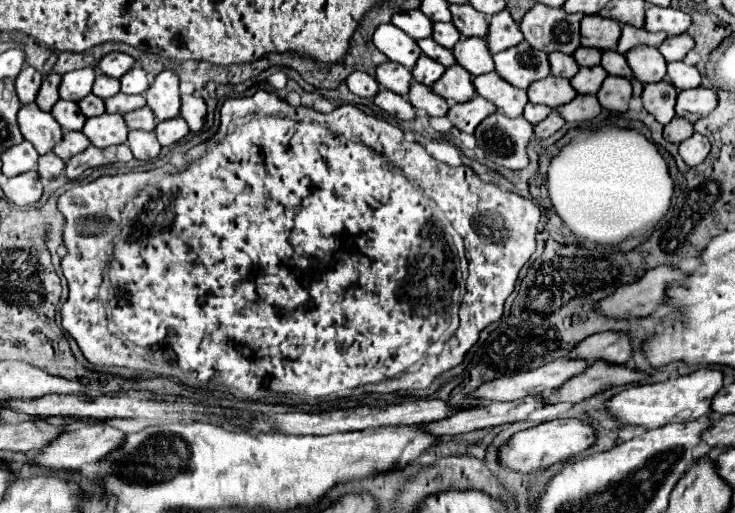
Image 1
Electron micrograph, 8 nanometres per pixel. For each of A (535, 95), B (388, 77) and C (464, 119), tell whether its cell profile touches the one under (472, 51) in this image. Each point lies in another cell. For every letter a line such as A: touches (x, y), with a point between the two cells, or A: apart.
A: apart
B: apart
C: apart

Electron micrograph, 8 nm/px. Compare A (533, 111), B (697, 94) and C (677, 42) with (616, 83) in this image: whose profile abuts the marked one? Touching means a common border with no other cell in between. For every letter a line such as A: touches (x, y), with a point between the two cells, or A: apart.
A: apart
B: apart
C: apart

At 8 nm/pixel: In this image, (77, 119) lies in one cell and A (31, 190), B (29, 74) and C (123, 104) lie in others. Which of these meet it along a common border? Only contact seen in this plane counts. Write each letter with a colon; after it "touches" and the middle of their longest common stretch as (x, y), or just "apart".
A: apart
B: apart
C: apart

